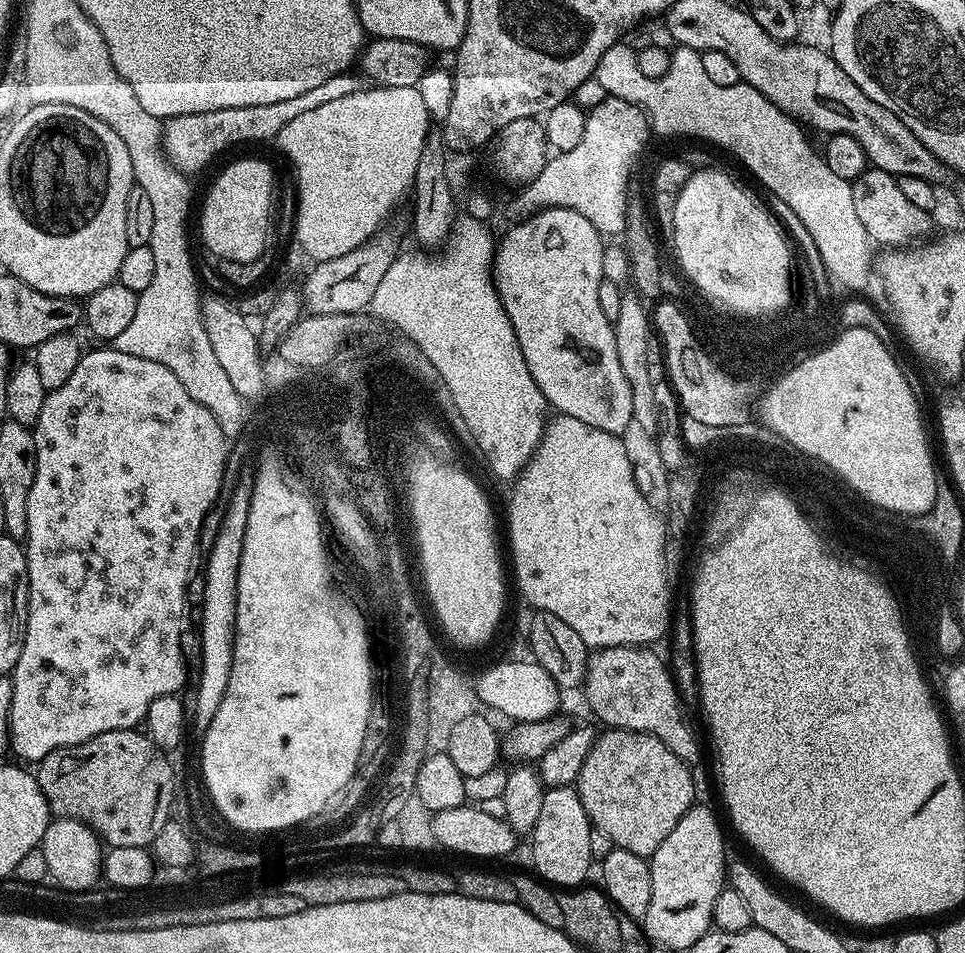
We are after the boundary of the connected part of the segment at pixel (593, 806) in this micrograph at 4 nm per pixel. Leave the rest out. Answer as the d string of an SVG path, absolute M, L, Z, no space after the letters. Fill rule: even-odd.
M608 728L599 733L596 745L590 750L582 770L576 775L574 785L578 798L582 798L582 806L586 806L588 821L593 828L608 833L615 847L630 850L630 854L638 854L650 858L666 842L666 834L682 822L682 814L686 814L697 803L696 784L692 781L693 769L674 754L658 738L641 732L631 732L625 728Z

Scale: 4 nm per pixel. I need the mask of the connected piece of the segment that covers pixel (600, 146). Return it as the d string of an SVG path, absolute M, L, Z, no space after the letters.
M608 95L587 113L582 142L574 150L553 155L542 174L538 174L538 178L519 189L520 196L514 197L512 205L508 208L509 214L513 216L511 219L519 222L546 208L565 208L582 214L582 218L586 218L586 222L590 222L590 226L594 226L594 230L598 230L601 237L619 237L628 221L628 175L631 174L632 163L639 158L648 136L650 137L650 125L644 111L637 104Z

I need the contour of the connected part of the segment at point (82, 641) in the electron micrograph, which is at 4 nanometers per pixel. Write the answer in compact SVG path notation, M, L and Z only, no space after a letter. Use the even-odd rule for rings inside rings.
M96 346L96 347L100 347L100 348L96 348L96 349L94 349L94 350L93 350L93 352L88 352L88 351L85 351L85 352L84 352L84 353L83 353L83 355L81 355L81 357L80 357L80 361L79 361L79 362L78 362L78 367L76 367L76 369L74 369L74 374L70 374L70 378L69 378L69 379L67 379L67 381L66 381L66 383L65 383L65 384L64 384L64 385L62 385L62 386L58 386L58 390L54 390L54 391L53 391L53 392L49 392L49 393L47 393L47 395L45 395L45 397L44 397L44 401L43 401L43 402L42 402L42 414L38 414L38 418L37 418L37 419L36 419L36 423L35 423L35 425L34 425L34 427L33 427L33 428L32 428L32 437L33 437L33 438L34 438L34 446L35 446L35 447L36 447L36 473L35 473L35 474L34 474L34 482L33 482L33 483L32 483L32 485L31 485L31 486L30 486L30 502L26 502L26 522L27 522L27 523L28 523L28 538L27 538L27 541L26 541L26 551L27 551L27 554L28 554L28 621L27 621L27 622L26 622L26 634L25 634L25 635L24 635L24 641L23 641L23 642L22 642L22 658L18 658L18 666L14 666L14 670L13 670L13 671L12 671L12 674L11 674L11 677L10 677L10 679L11 679L11 682L12 682L12 705L11 705L11 706L10 706L10 718L9 718L9 719L8 719L8 731L9 731L9 733L10 733L10 752L13 752L13 754L14 754L14 755L16 755L16 756L21 756L21 758L20 758L20 757L16 757L16 758L19 758L19 759L20 759L20 760L21 760L21 761L24 761L24 760L33 760L33 762L39 762L39 761L42 761L42 760L44 760L44 759L45 759L45 758L46 758L46 754L50 754L50 753L51 753L51 752L53 752L53 751L54 751L54 750L58 750L58 749L59 749L59 748L69 748L69 747L70 747L70 746L74 746L74 745L75 745L75 744L81 744L81 743L82 743L82 742L86 742L86 741L87 741L87 740L89 740L89 739L90 739L90 738L94 738L94 737L95 737L95 736L97 736L97 735L98 735L98 734L102 734L102 733L103 733L103 732L109 732L109 731L110 731L110 730L122 730L122 729L123 729L123 728L130 728L130 729L135 729L135 728L136 728L136 727L137 727L137 725L139 725L139 724L136 724L136 723L138 723L138 722L139 722L139 720L140 720L140 723L141 723L141 721L143 721L143 720L144 720L144 719L145 719L145 717L147 717L147 714L148 714L148 711L149 711L149 710L150 710L150 702L154 702L154 698L162 698L162 697L163 697L163 696L174 696L174 695L177 695L177 693L179 693L179 692L180 692L180 691L181 691L181 689L183 689L183 688L184 688L184 687L185 687L185 684L186 684L186 680L184 680L184 674L185 674L185 675L186 675L186 665L185 665L185 659L184 659L184 656L183 656L183 654L182 654L182 650L181 650L181 649L180 649L180 639L181 639L181 638L182 638L182 634L183 634L183 632L184 632L184 629L185 629L185 627L186 627L186 621L184 621L184 610L185 610L185 611L186 611L186 609L187 609L187 608L188 608L188 607L189 607L189 605L188 605L188 583L189 583L189 582L190 582L190 580L191 580L191 578L192 578L192 575L193 575L193 573L194 573L194 566L192 566L192 563L194 563L194 562L195 562L195 560L196 560L196 556L197 556L197 557L198 557L198 549L199 549L199 547L200 547L200 544L199 544L199 532L200 532L200 531L201 531L201 530L202 530L202 526L203 526L203 520L204 520L204 519L205 519L205 518L206 518L206 514L207 514L207 512L208 512L208 511L209 511L209 510L210 510L210 509L211 509L211 508L213 508L213 507L215 507L215 506L216 506L216 502L217 502L217 500L218 500L218 498L219 498L219 494L220 494L220 485L221 485L221 484L222 484L222 482L223 482L223 472L224 472L224 464L225 464L225 463L226 463L226 462L227 462L227 458L228 458L228 454L229 454L229 449L230 449L230 444L229 444L229 441L228 441L228 440L227 440L227 439L226 439L226 438L225 438L225 436L224 436L224 435L223 435L223 434L222 434L222 426L218 426L218 422L217 422L217 421L216 421L216 419L215 419L215 418L214 418L214 414L210 414L210 410L206 410L206 406L202 406L202 405L201 405L201 404L199 404L199 403L198 403L198 402L194 402L194 398L190 398L190 394L186 394L186 386L182 386L182 382L178 382L178 378L174 378L174 370L166 370L166 366L162 366L162 365L161 365L161 364L159 364L159 363L158 363L158 362L150 362L150 358L134 358L134 354L122 354L122 350L118 350L118 349L117 349L117 348L116 348L116 347L115 347L115 346Z

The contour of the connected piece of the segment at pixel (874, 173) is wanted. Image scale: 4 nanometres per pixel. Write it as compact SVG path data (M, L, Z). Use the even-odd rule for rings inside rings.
M869 166L857 180L851 181L850 203L854 219L862 222L865 237L873 245L884 244L880 246L885 246L890 250L907 248L923 241L929 235L927 232L932 228L933 217L929 213L918 210L918 206L913 206L902 195L899 179L881 168Z

